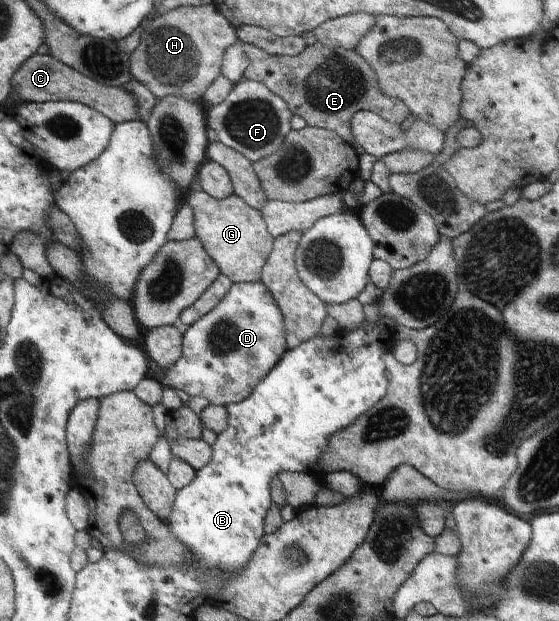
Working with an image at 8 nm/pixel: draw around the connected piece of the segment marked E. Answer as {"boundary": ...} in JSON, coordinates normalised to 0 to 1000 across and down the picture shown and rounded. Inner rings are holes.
{"boundary":[[[564,69],[562,72],[551,72],[531,90],[513,92],[476,87],[462,76],[445,71],[435,71],[433,74],[447,98],[445,108],[436,118],[440,129],[476,137],[476,142],[485,150],[497,153],[510,163],[522,184],[540,188],[549,196],[549,203],[596,209],[606,221],[624,229],[624,233],[637,240],[642,251],[651,246],[649,238],[631,224],[631,216],[626,209],[628,190],[642,177],[665,179],[707,201],[721,198],[732,188],[733,176],[716,159],[694,158],[680,147],[673,118],[635,81],[619,81],[610,76],[589,76]]]}

